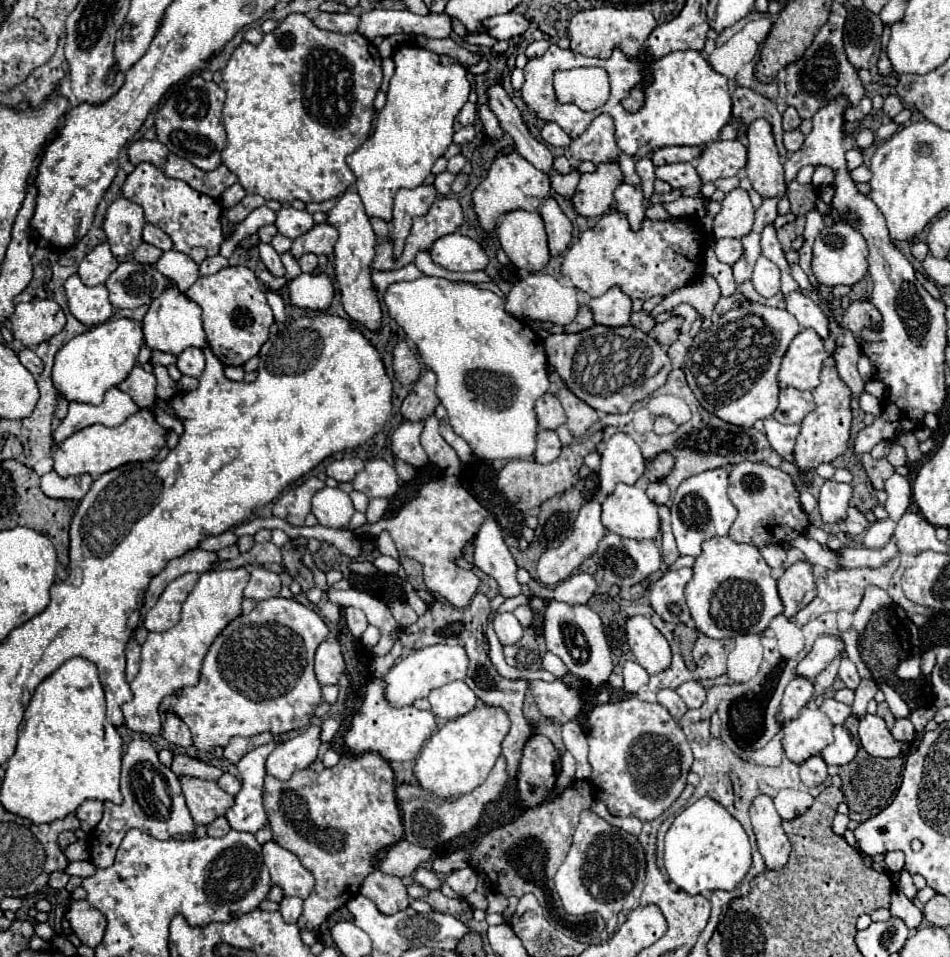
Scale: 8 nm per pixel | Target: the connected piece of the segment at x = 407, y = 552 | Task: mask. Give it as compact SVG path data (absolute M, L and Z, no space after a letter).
M443 477L425 483L419 489L419 495L413 501L409 501L395 517L381 519L377 523L365 523L359 529L355 529L355 533L379 537L381 531L387 531L395 541L399 555L413 559L415 551L415 559L423 563L423 579L427 589L431 593L439 593L451 605L463 609L477 593L479 579L473 571L461 569L453 561L461 557L463 545L467 545L471 537L479 531L479 527L485 523L485 517L489 517L489 513L467 489L459 485L455 477Z

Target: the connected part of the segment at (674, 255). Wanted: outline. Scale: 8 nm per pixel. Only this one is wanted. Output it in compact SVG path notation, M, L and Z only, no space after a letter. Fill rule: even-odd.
M613 211L603 215L595 227L583 231L579 241L567 249L561 273L591 297L601 297L611 287L619 287L627 297L647 301L651 297L669 297L699 279L703 273L703 251L705 235L693 219L653 221L645 217L643 227L633 231L625 213Z

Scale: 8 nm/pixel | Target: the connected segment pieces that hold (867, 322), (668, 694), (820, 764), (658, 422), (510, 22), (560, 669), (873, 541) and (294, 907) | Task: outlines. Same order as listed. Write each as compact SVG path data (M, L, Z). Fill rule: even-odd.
M857 301L851 303L841 319L841 325L849 331L853 331L855 337L859 337L863 327L875 327L879 323L881 315L869 301Z
M673 689L657 691L657 703L661 703L665 709L669 709L673 719L679 719L687 711L687 705L683 703L683 699Z
M821 755L809 757L807 761L801 763L801 781L807 787L817 787L827 781L827 765Z
M657 417L655 419L655 433L657 435L667 435L667 433L673 433L675 429L677 429L677 425L671 419L667 419L667 417Z
M505 13L505 15L495 15L491 19L485 21L485 25L489 27L489 35L493 35L495 39L511 39L517 37L521 33L525 33L531 25L531 19L527 19L523 13Z
M547 653L547 655L543 657L543 667L545 667L549 673L553 673L557 679L563 679L563 677L569 673L569 669L565 669L565 663L563 663L557 655L553 655L553 653Z
M885 519L881 523L879 521L873 523L865 533L865 539L863 539L865 547L869 547L869 549L885 547L887 541L891 539L891 535L893 535L893 529L895 529L895 523L891 519Z
M283 897L279 903L279 911L287 923L295 923L303 911L303 899L301 897Z

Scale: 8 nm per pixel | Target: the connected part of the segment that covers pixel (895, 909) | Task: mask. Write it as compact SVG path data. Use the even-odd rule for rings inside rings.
M895 889L891 895L891 915L901 917L909 929L919 927L919 923L923 919L923 913L903 895L901 889Z

